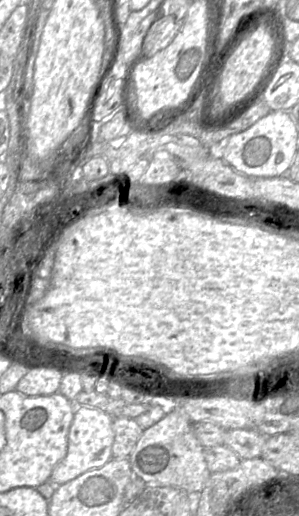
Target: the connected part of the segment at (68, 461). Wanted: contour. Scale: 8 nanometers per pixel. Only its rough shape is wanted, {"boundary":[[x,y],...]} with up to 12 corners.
{"boundary":[[71,402],[67,452],[49,479],[60,486],[112,458],[114,418]]}

